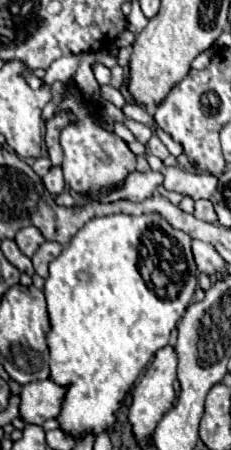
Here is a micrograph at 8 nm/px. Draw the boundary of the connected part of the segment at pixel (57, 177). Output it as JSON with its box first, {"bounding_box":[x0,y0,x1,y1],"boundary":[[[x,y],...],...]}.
{"bounding_box":[43,166,65,194],"boundary":[[[53,166],[49,170],[47,176],[43,176],[43,184],[51,194],[61,194],[65,188],[65,180],[63,180],[63,172],[59,166]]]}

